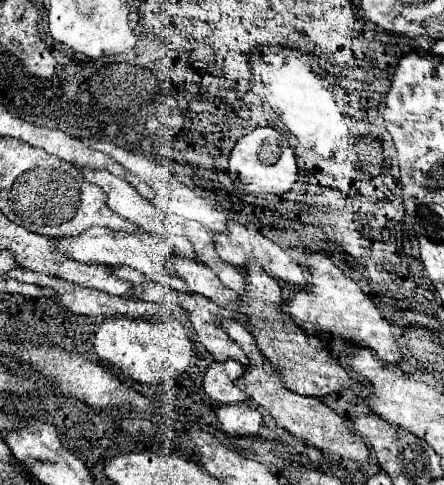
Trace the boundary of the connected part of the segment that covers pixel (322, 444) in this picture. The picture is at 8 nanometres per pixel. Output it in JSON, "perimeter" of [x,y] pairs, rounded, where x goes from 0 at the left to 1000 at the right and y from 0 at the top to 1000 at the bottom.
{"perimeter":[[[556,728],[556,736],[565,748],[552,761],[552,777],[538,781],[538,790],[579,827],[579,835],[597,839],[615,856],[615,864],[624,868],[628,880],[646,885],[664,905],[673,905],[691,918],[705,918],[714,926],[745,930],[745,934],[759,934],[768,942],[786,942],[786,946],[800,946],[813,955],[831,955],[831,926],[827,926],[818,901],[809,901],[804,893],[791,893],[791,885],[777,876],[773,860],[764,860],[750,843],[741,843],[718,823],[669,814],[669,810],[651,806],[646,798],[637,798],[628,769],[588,728]]]}

